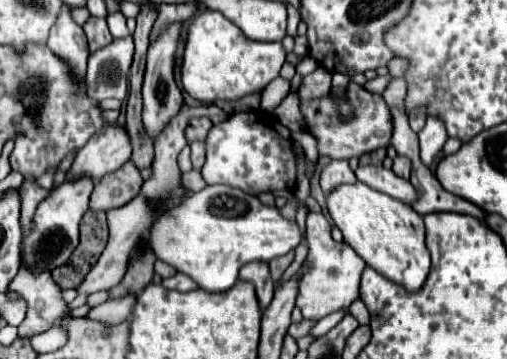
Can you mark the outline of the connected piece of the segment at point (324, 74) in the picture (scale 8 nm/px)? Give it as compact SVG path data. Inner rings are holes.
M317 66L315 72L303 76L303 84L299 84L299 100L307 100L311 96L325 96L331 88L331 74L327 72L327 68Z

